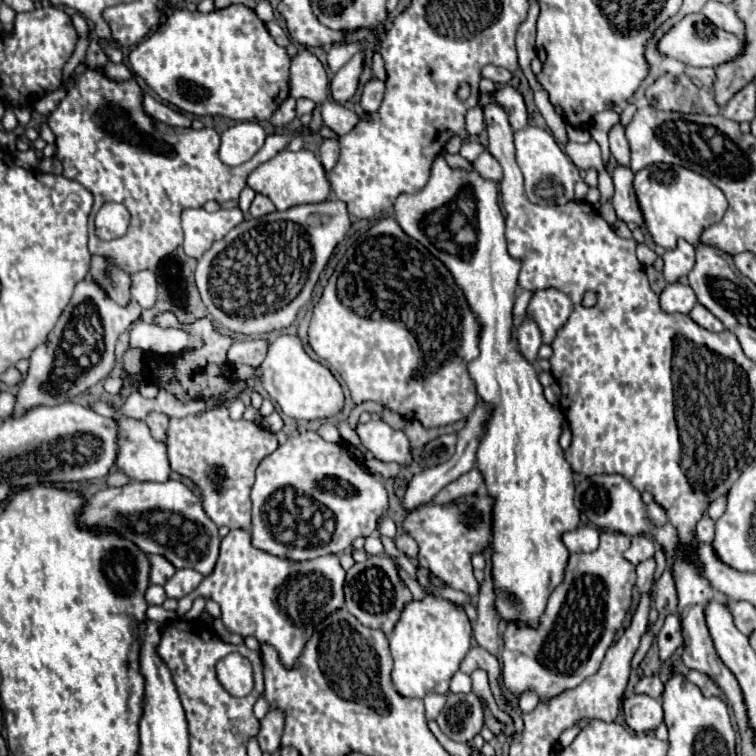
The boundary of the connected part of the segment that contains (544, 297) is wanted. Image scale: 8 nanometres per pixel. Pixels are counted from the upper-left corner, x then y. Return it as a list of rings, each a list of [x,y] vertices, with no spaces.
[[[554,288],[536,290],[528,304],[528,314],[538,322],[544,344],[552,344],[558,330],[566,324],[568,316],[572,314],[572,302],[566,294]]]

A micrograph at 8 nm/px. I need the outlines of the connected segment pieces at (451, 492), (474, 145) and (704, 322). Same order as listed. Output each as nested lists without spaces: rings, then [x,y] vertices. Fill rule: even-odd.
[[[472,468],[470,472],[462,474],[462,476],[460,476],[458,480],[454,480],[452,484],[448,484],[446,488],[442,488],[432,502],[434,502],[434,504],[448,504],[448,502],[454,500],[454,498],[466,496],[466,494],[474,494],[482,484],[484,484],[482,474],[480,474],[476,468]]]
[[[466,142],[466,144],[462,146],[460,154],[462,154],[468,162],[474,162],[476,156],[480,156],[480,152],[484,152],[484,150],[486,150],[486,146],[480,144],[480,142]]]
[[[702,304],[694,306],[694,310],[690,312],[690,318],[710,332],[722,332],[724,330],[724,324],[710,310],[706,310]]]

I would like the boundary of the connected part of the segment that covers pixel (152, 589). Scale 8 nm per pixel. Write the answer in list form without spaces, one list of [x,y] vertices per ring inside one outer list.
[[[150,584],[146,592],[146,602],[148,604],[162,604],[164,602],[164,590],[158,584]]]

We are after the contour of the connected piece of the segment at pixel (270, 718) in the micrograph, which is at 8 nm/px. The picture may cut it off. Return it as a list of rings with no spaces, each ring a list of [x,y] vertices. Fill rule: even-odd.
[[[270,710],[262,720],[260,720],[260,732],[258,732],[258,742],[260,748],[266,752],[276,752],[280,748],[280,736],[284,730],[284,712],[280,710]]]

